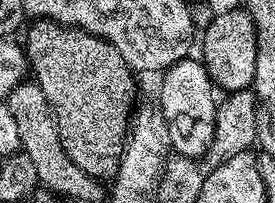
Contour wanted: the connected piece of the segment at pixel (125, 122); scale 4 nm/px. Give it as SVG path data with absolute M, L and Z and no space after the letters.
M36 20L31 24L32 27L27 27L28 35L22 38L24 53L28 56L31 77L49 101L66 156L90 177L97 180L111 179L120 165L120 156L130 133L137 75L128 67L126 60L122 60L114 44L88 34L78 26L63 26L60 22L47 20Z

